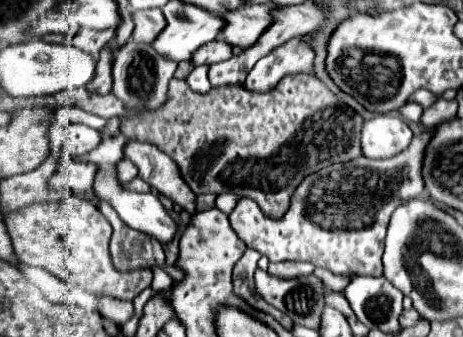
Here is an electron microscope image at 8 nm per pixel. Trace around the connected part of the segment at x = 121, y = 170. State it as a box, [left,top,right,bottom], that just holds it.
[116,159,138,183]

